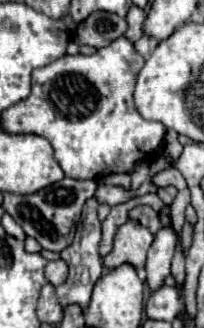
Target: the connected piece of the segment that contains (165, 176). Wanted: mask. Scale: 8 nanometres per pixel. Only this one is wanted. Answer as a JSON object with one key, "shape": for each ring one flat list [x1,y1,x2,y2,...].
{"shape":[[168,168,168,170,162,170,154,176,154,184,164,188,164,186,176,186,178,190,184,190,186,188,186,182,184,182,184,176,180,174,178,168]]}

